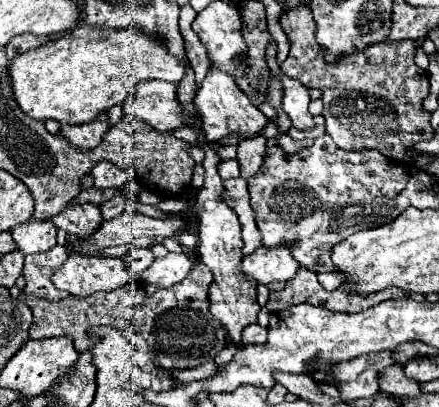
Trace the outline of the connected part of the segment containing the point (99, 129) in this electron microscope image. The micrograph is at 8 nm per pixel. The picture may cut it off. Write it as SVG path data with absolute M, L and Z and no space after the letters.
M106 111L100 113L90 123L84 123L84 125L62 125L60 127L64 139L68 139L74 147L80 147L80 149L98 147L108 129L110 129L110 123L108 123L108 113Z

